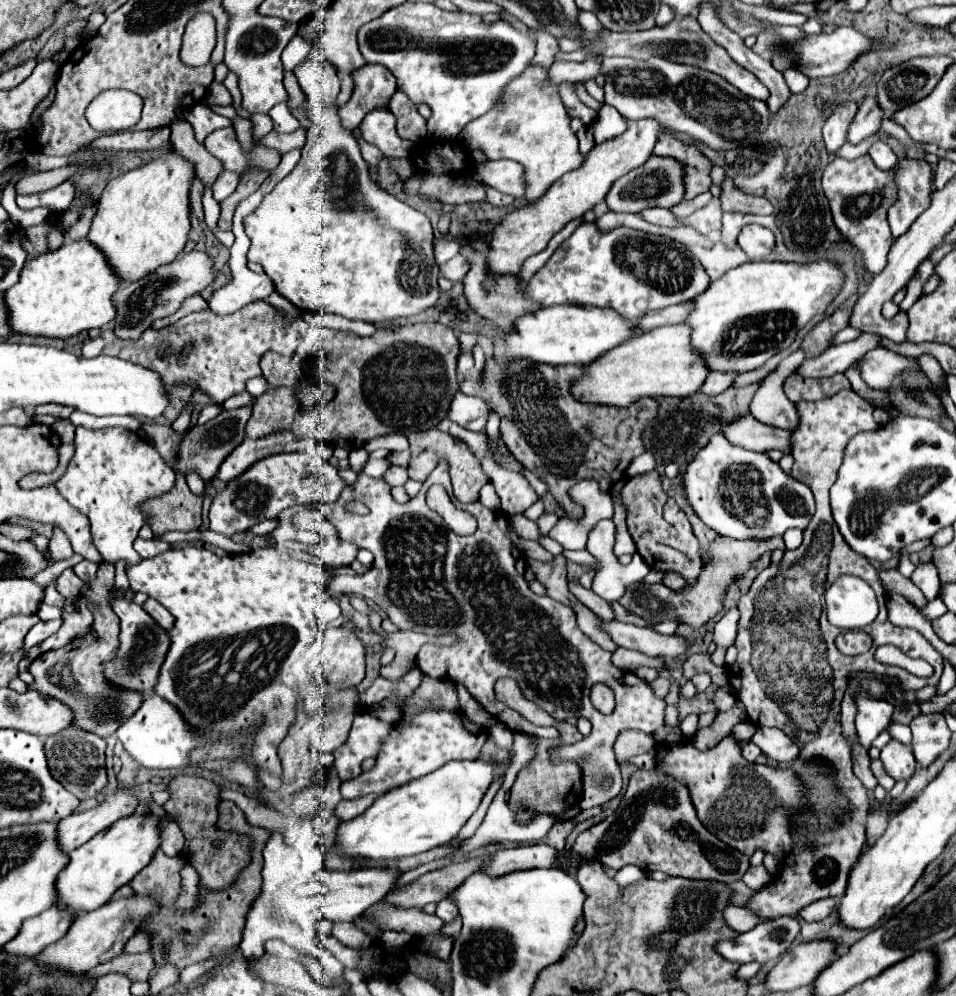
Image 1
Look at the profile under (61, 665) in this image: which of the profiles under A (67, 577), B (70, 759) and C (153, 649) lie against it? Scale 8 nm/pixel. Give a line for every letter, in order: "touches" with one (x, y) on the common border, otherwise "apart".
A: touches (80, 588)
B: touches (89, 732)
C: touches (115, 655)

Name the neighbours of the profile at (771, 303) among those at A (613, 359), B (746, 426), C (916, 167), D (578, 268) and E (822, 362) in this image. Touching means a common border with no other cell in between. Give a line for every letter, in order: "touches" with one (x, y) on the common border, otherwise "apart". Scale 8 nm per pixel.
A: touches (695, 346)
B: apart
C: apart
D: touches (701, 293)
E: apart

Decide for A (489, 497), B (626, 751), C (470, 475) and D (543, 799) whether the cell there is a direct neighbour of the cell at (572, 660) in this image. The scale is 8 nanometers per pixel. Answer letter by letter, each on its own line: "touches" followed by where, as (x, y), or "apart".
A: touches (487, 507)
B: touches (624, 730)
C: touches (450, 481)
D: touches (570, 760)

